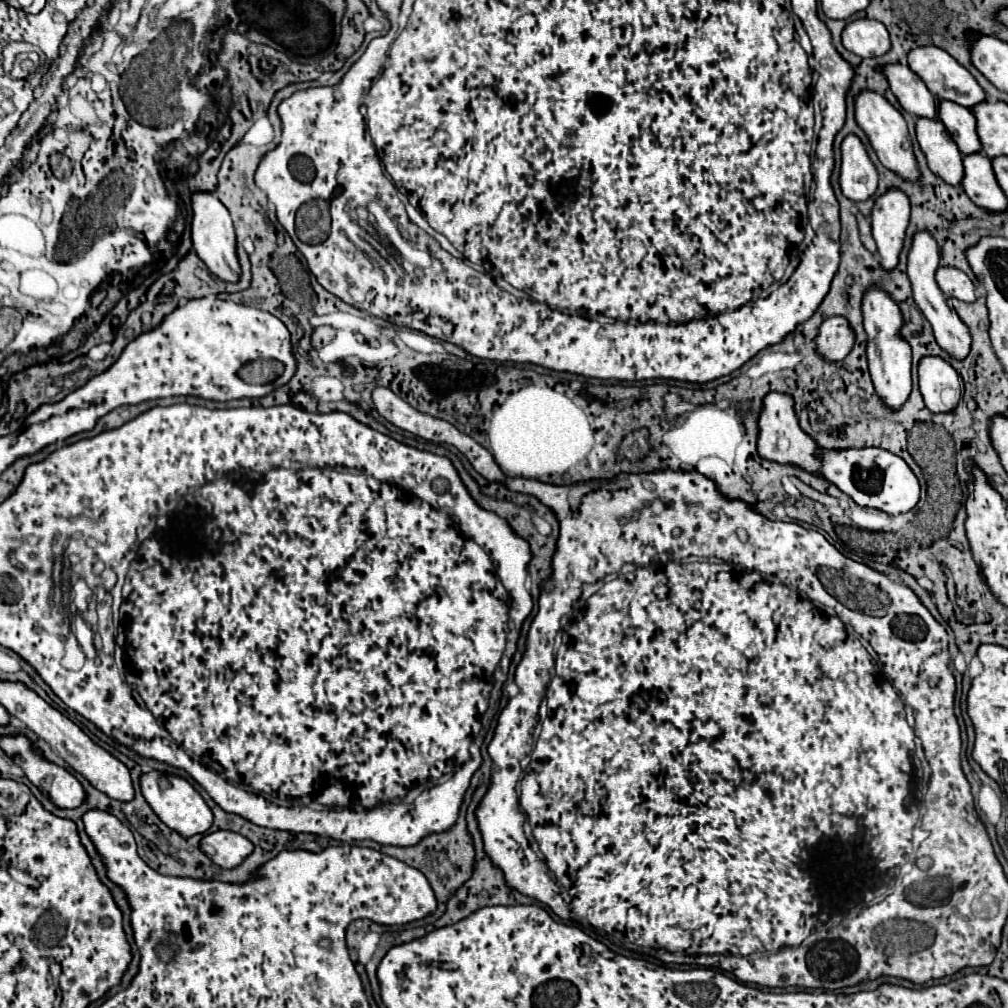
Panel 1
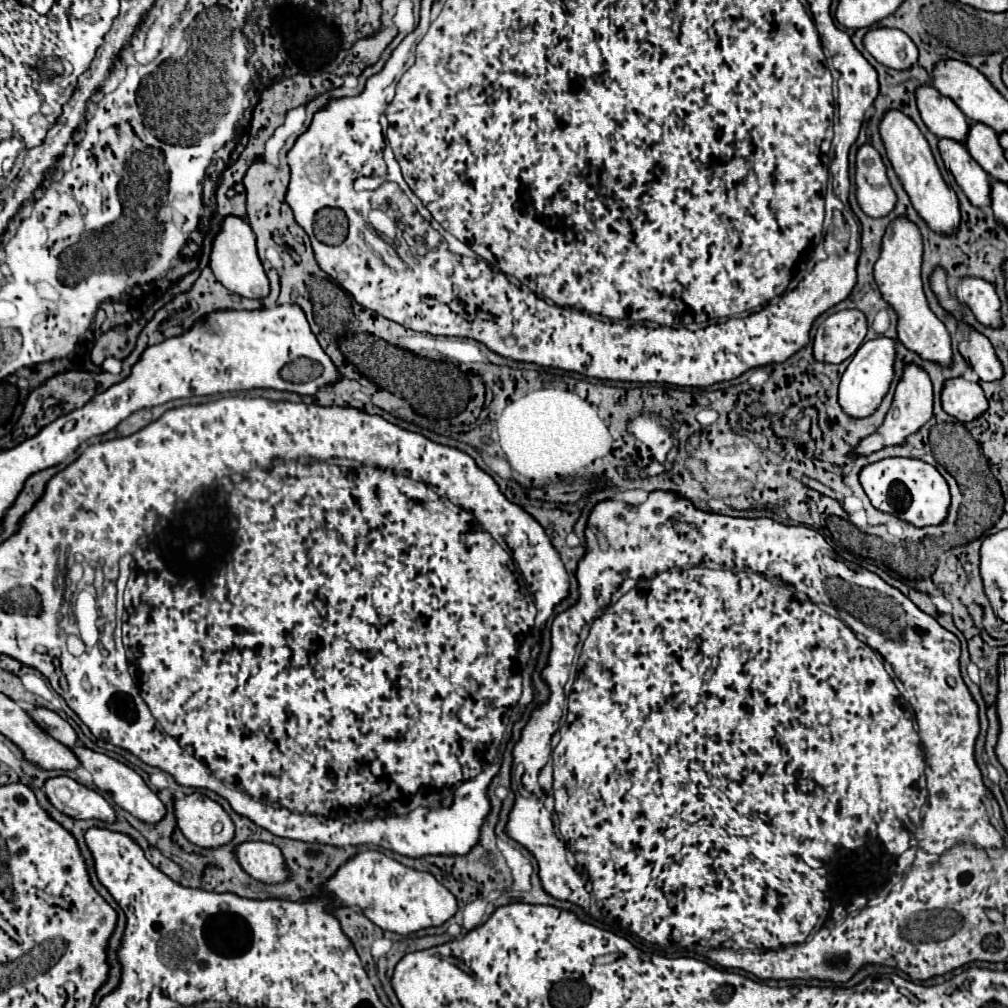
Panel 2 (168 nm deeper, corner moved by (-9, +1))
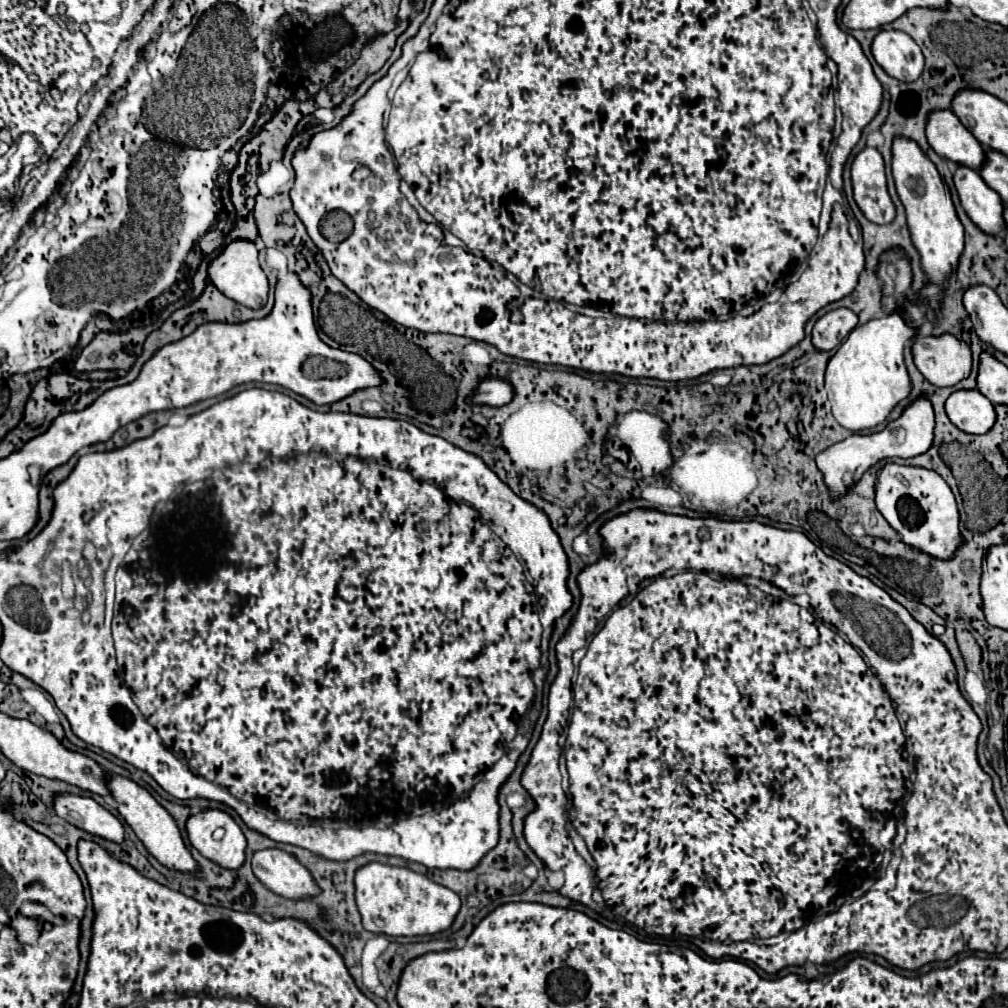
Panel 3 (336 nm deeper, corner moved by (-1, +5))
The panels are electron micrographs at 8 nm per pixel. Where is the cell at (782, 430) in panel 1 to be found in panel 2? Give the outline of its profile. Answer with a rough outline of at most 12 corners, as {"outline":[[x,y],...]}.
{"outline":[[884,458],[858,480],[872,506],[940,524],[948,484],[916,458]]}

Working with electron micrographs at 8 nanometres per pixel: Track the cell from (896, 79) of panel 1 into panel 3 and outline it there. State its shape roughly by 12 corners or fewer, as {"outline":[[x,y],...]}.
{"outline":[[952,110],[932,112],[926,138],[934,152],[980,170],[984,146]]}

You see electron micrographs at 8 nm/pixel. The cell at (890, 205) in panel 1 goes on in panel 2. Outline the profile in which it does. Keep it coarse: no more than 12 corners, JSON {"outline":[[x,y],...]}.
{"outline":[[896,216],[874,266],[898,340],[948,366],[950,334],[922,290],[920,230]]}

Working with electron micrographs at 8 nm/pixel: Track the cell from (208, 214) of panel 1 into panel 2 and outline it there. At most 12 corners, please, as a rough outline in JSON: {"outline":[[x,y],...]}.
{"outline":[[226,216],[210,268],[230,292],[268,296],[256,238],[242,216]]}

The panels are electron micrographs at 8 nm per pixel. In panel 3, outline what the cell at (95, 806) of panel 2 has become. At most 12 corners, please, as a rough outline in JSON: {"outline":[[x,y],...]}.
{"outline":[[56,796],[54,810],[80,830],[124,842],[120,820],[92,798]]}

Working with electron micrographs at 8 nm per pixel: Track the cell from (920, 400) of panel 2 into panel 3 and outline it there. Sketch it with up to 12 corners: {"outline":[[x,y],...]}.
{"outline":[[918,398],[882,432],[854,434],[816,456],[830,500],[886,458],[934,442],[934,410]]}

